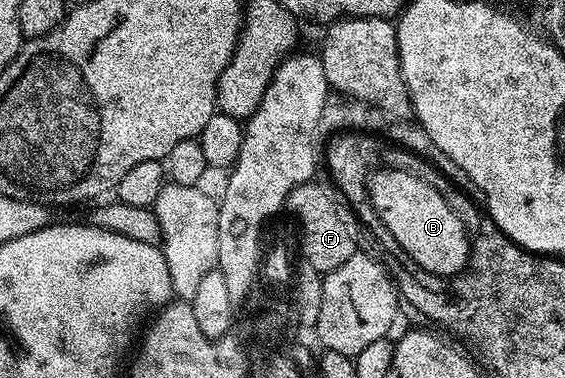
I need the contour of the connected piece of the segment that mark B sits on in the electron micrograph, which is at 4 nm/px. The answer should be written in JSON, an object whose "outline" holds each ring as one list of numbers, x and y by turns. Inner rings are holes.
{"outline":[[379,167,370,172,368,182,373,210,379,219,383,219,395,243,399,243,401,253,416,268,425,273,434,273,442,279,453,279,468,266,471,256,470,234,465,234,460,215,445,202,444,195,435,186,428,185,423,178,405,169]]}

